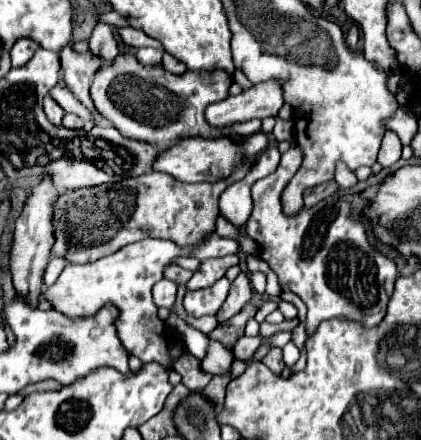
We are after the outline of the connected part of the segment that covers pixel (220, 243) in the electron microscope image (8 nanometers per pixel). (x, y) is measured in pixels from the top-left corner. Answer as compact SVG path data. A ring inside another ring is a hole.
M212 232L206 238L206 242L202 240L202 244L194 244L190 248L182 248L172 240L146 238L118 250L116 254L104 256L92 264L82 264L82 266L68 264L60 272L56 284L48 288L44 296L52 302L54 310L70 318L92 316L104 304L112 302L120 310L120 316L116 318L116 328L118 328L118 338L122 340L122 346L128 350L128 354L138 356L144 364L158 362L164 364L166 370L172 370L170 366L172 358L168 354L168 342L166 342L166 326L158 318L158 306L152 300L152 286L158 280L162 280L164 268L170 266L176 258L198 258L202 262L208 258L220 258L236 252L238 252L238 242L232 238L218 236L216 232Z

